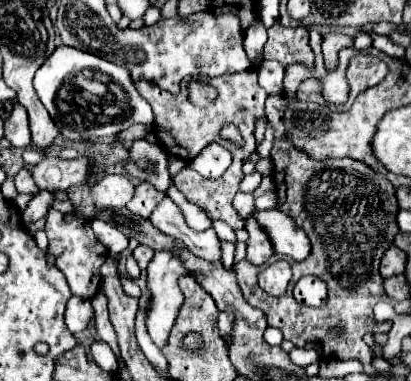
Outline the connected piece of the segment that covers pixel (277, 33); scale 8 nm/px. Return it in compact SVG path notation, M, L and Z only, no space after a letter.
M275 22L267 32L269 40L263 48L265 60L277 60L283 66L299 62L307 68L313 68L315 56L309 46L307 28L285 28L279 22Z

